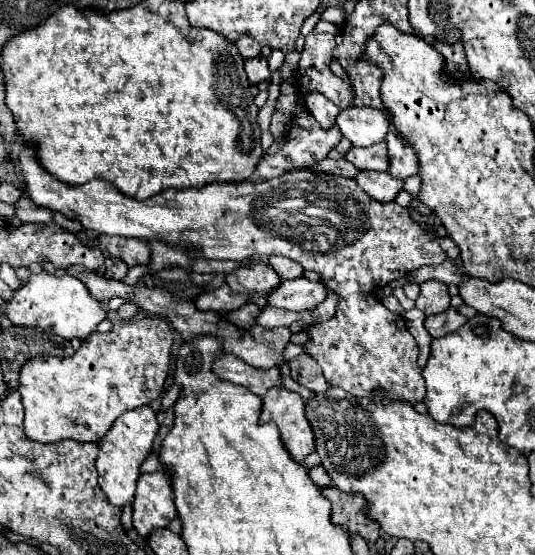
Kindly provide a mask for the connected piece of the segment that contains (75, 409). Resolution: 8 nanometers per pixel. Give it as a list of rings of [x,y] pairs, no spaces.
[[[145,317],[115,327],[109,333],[95,333],[71,357],[53,357],[53,355],[31,357],[21,367],[17,387],[25,407],[25,421],[23,421],[25,435],[39,443],[51,443],[61,439],[99,443],[121,413],[139,405],[149,405],[161,395],[171,367],[171,347],[173,347],[171,325],[161,317]]]

